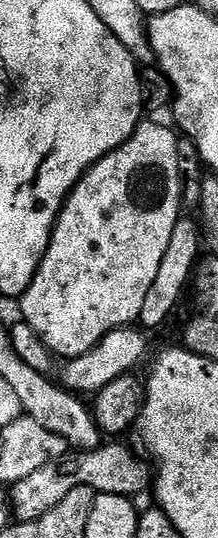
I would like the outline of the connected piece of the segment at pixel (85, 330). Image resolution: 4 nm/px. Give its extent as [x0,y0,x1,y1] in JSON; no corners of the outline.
[20,120,184,360]

